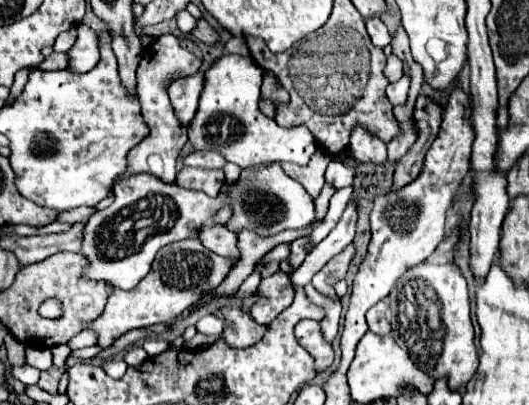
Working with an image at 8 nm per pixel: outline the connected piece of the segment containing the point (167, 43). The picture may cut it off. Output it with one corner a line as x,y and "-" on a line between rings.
172,34
160,36
144,48
136,76
138,76
138,100
140,100
144,122
148,124
150,132
140,144
136,144
128,152
128,168
126,168
124,174
120,174
116,178
115,184
118,184
122,178
128,178
128,176
140,174
140,172
150,172
150,174
154,174
156,178
160,178
164,182
174,182
176,180
176,160
178,160
184,144
188,142
188,132
178,122
178,118
174,116
174,110
172,110
170,100
166,96
166,86
170,82
174,82
176,78
196,74
200,66
202,66
202,62
192,52
182,48
178,44
178,38
172,36

